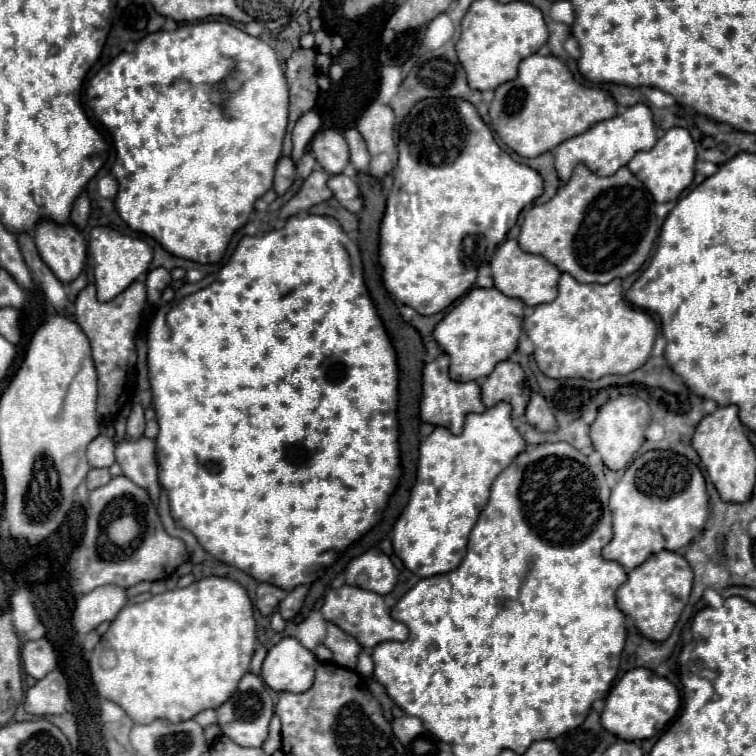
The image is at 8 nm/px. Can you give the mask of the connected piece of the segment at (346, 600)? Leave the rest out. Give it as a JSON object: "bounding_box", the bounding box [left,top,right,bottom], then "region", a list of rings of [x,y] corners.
{"bounding_box":[321,585,407,649],"region":[[[343,585],[337,591],[329,591],[325,595],[325,603],[321,607],[323,619],[335,623],[337,627],[341,627],[345,633],[353,635],[357,639],[357,643],[361,643],[363,649],[371,649],[377,643],[383,641],[405,641],[407,639],[407,627],[399,621],[393,621],[389,615],[389,609],[385,607],[385,601],[381,595],[359,589],[359,587],[351,587],[351,585]]]}

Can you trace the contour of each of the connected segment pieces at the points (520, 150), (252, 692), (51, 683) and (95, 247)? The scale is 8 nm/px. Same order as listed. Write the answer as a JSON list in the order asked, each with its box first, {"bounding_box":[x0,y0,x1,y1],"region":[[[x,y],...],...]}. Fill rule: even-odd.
[{"bounding_box":[489,53,617,157],"region":[[[537,53],[521,61],[517,79],[495,89],[495,99],[489,107],[493,129],[521,157],[539,157],[565,139],[581,135],[593,123],[613,119],[613,115],[617,115],[617,105],[611,93],[579,85],[557,57]]]},{"bounding_box":[217,671,273,747],"region":[[[251,671],[245,673],[245,677],[239,681],[237,691],[231,695],[227,703],[223,703],[217,709],[217,715],[219,715],[219,725],[223,735],[233,739],[237,745],[263,747],[263,743],[269,739],[269,723],[273,717],[273,701],[263,679]]]},{"bounding_box":[25,669,69,715],"region":[[[55,669],[41,681],[37,681],[25,695],[25,711],[31,715],[63,715],[69,701],[69,687],[65,675]]]},{"bounding_box":[89,227,153,301],"region":[[[95,227],[89,237],[89,253],[94,262],[94,284],[97,287],[97,299],[109,301],[117,297],[125,287],[129,287],[133,281],[137,281],[141,275],[149,271],[149,263],[153,259],[153,249],[129,235],[121,235],[109,227]]]}]

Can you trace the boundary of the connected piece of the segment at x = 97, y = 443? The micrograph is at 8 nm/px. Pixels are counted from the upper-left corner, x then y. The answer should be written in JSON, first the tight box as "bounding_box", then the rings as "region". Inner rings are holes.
{"bounding_box":[87,435,115,467],"region":[[[97,435],[87,447],[91,467],[111,467],[115,463],[115,441],[109,435]]]}

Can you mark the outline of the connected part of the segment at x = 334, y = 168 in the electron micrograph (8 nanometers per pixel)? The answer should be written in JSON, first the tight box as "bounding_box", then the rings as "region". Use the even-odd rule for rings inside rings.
{"bounding_box":[311,129,349,173],"region":[[[323,129],[313,137],[311,153],[329,173],[341,173],[349,163],[349,147],[345,137],[333,129]]]}

